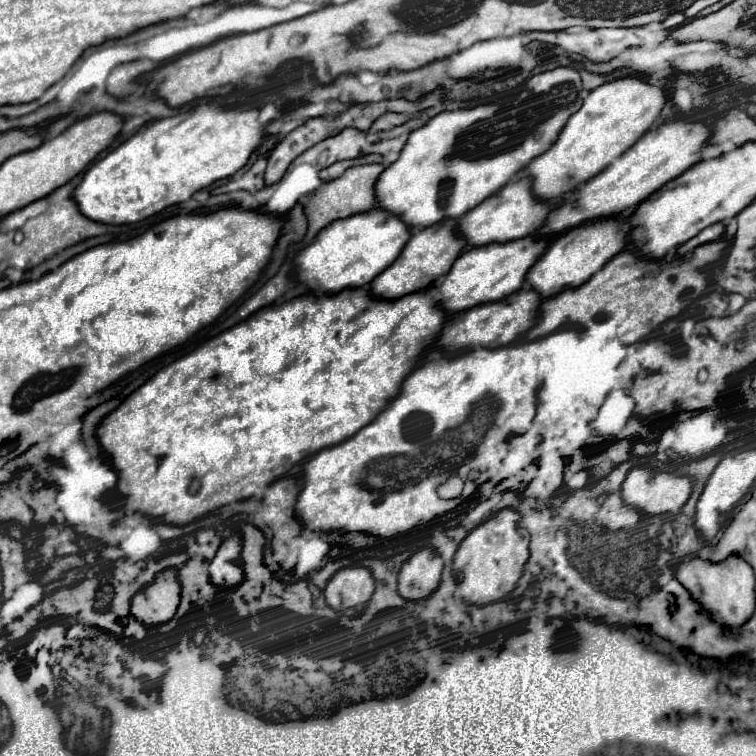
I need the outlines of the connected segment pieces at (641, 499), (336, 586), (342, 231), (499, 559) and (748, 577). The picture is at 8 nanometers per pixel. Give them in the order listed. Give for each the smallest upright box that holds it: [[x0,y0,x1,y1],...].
[[621,468,691,514],[325,568,375,616],[293,208,409,294],[453,508,529,606],[675,556,755,628]]

